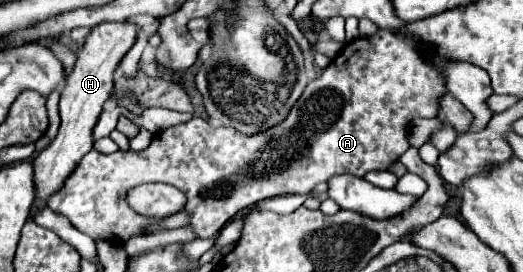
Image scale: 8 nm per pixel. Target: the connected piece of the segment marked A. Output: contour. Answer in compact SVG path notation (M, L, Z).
M376 31L372 37L358 37L346 43L340 55L322 71L322 75L310 81L302 97L294 103L288 117L268 131L244 135L232 127L214 127L206 119L194 117L188 123L168 127L154 135L152 143L144 151L116 151L102 155L96 149L88 151L78 161L74 173L66 177L62 189L46 199L46 207L54 213L68 217L68 221L94 241L108 241L124 245L134 235L144 235L152 225L164 219L142 217L126 203L126 193L142 183L168 183L186 195L182 211L190 215L190 227L198 239L214 237L236 213L278 195L308 195L318 183L328 181L334 175L350 173L364 177L368 171L386 171L396 163L410 147L408 127L418 117L436 117L438 97L446 93L440 73L426 65L422 53L410 41L392 31Z

